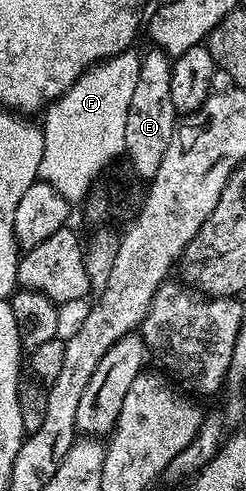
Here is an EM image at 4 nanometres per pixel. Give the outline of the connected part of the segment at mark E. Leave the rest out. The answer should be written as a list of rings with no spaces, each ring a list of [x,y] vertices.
[[[158,48],[149,50],[141,56],[140,80],[132,93],[125,129],[126,157],[129,157],[133,169],[146,181],[151,180],[158,171],[178,124],[178,114],[172,104],[171,58]]]

